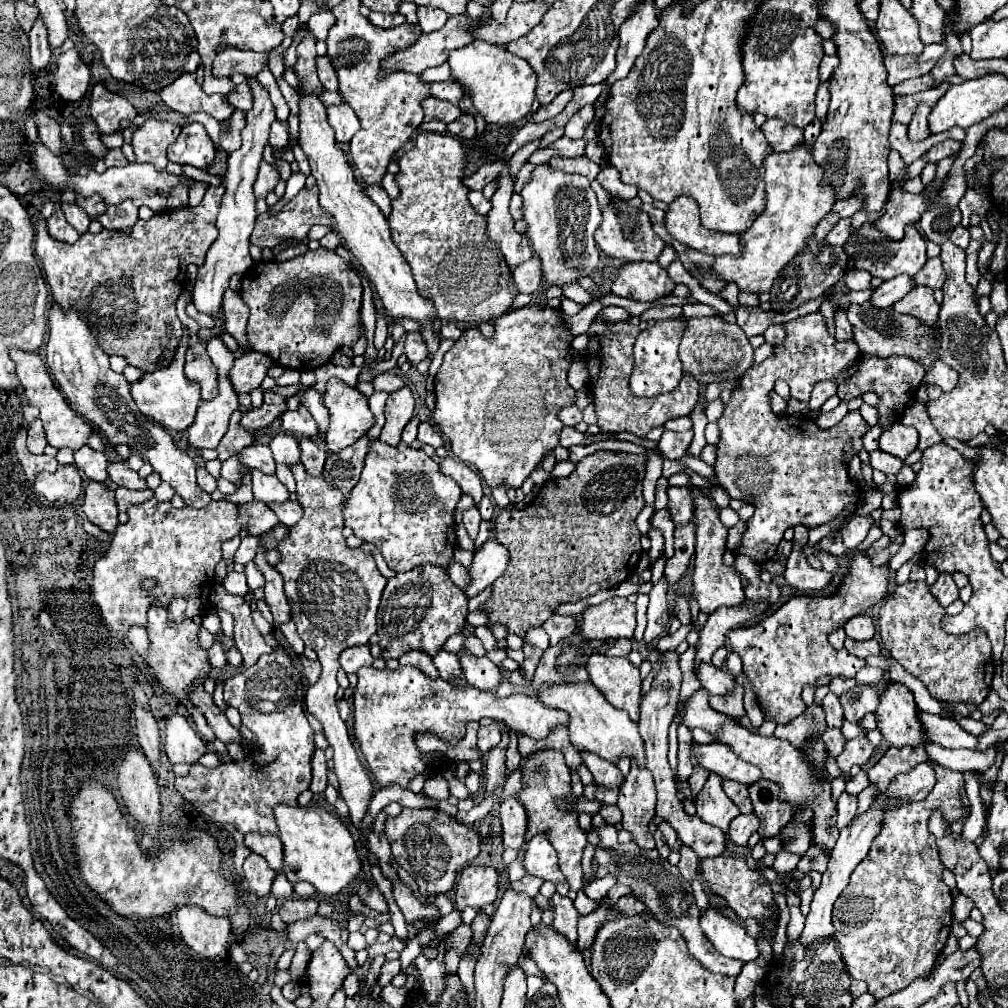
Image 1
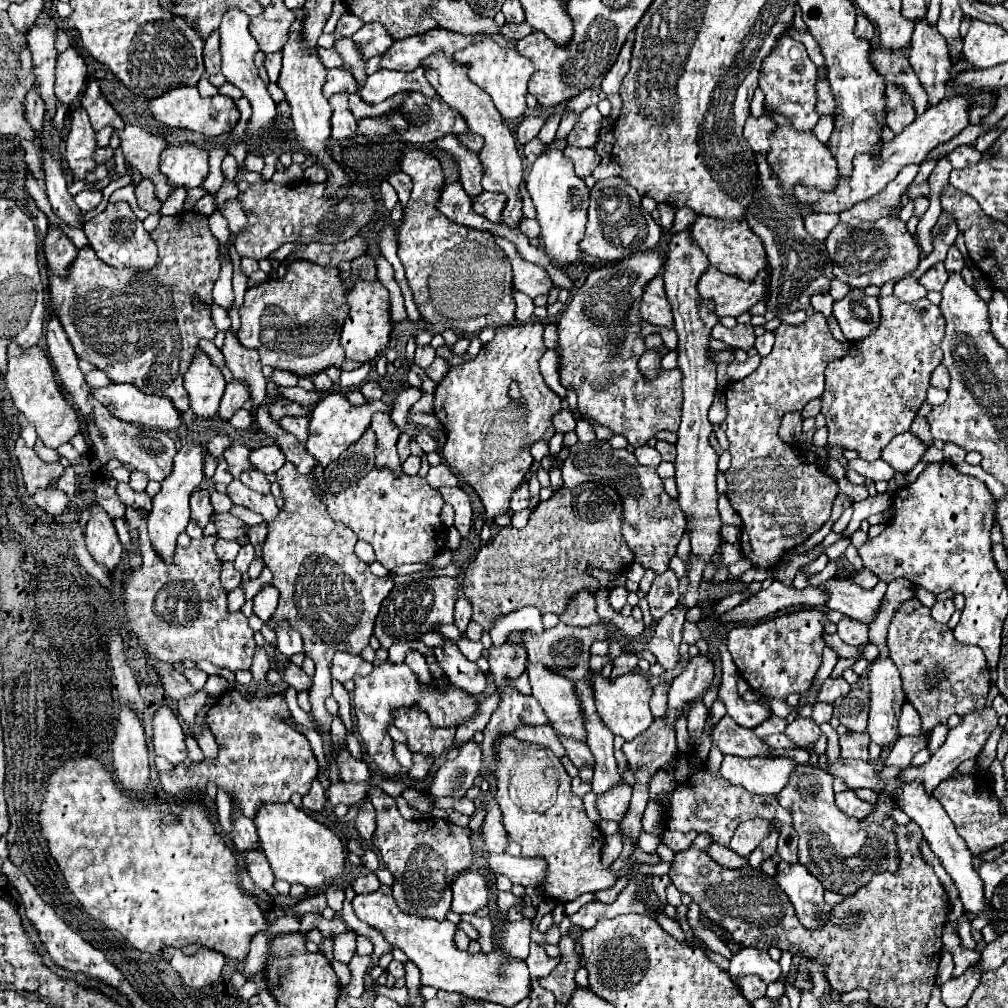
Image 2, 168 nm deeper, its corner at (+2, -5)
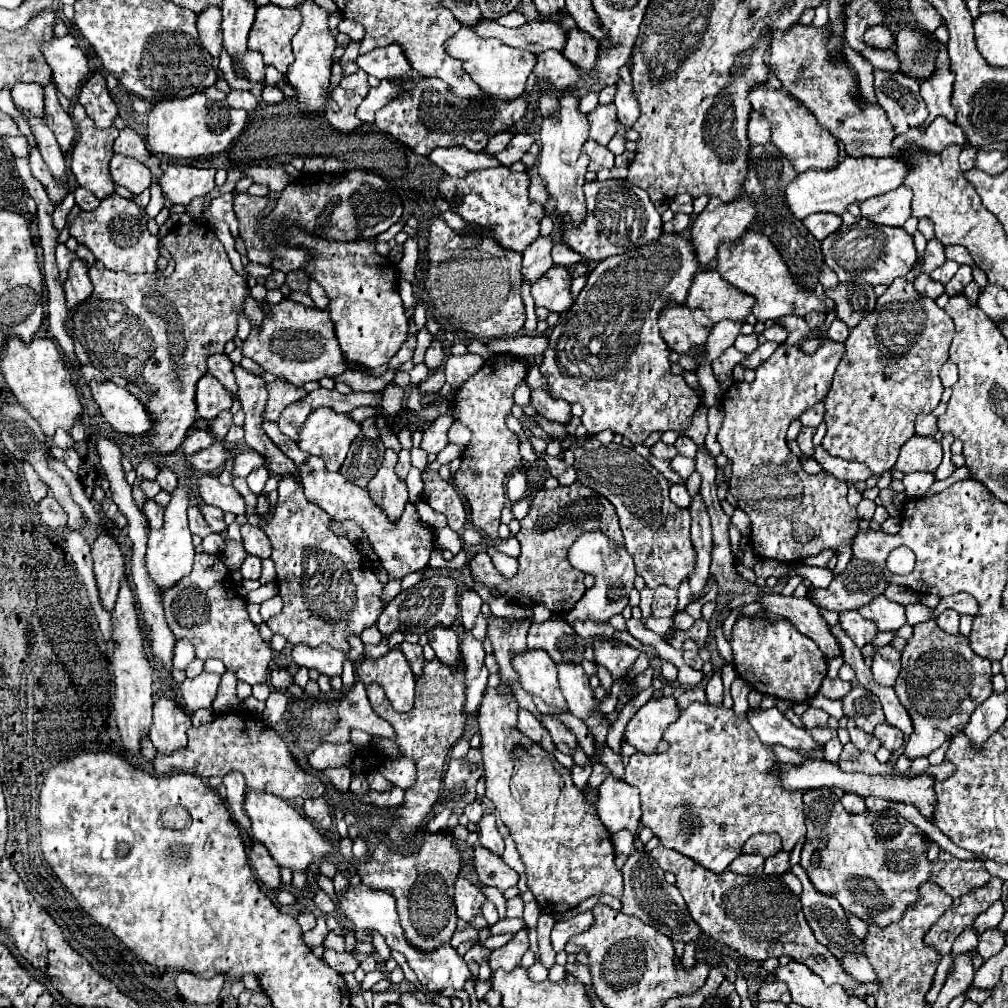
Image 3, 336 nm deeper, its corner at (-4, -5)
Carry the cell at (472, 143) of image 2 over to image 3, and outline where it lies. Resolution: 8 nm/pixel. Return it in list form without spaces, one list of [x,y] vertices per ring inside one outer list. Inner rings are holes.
[[[501,132],[501,134],[493,136],[493,138],[489,140],[489,144],[487,144],[485,152],[489,152],[489,154],[493,154],[493,152],[501,152],[501,150],[509,144],[509,140],[511,140],[511,138],[513,138],[513,136],[511,136],[509,132]]]

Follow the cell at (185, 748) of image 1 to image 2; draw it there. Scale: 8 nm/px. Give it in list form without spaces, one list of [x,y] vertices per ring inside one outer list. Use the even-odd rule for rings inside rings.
[[[161,706],[153,718],[153,748],[157,756],[179,764],[187,758],[185,732],[177,714],[169,706]]]

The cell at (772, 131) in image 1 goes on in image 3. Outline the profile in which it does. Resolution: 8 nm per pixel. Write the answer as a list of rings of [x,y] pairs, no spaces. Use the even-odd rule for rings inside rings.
[[[755,110],[749,116],[747,138],[751,140],[751,144],[767,144],[771,140],[771,128],[769,128],[767,120],[759,112],[755,112]]]

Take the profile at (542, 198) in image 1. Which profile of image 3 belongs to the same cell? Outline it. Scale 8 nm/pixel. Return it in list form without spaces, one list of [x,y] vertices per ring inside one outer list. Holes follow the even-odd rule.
[[[561,94],[559,96],[559,116],[547,116],[541,126],[541,152],[539,152],[539,174],[547,182],[547,192],[557,198],[555,216],[569,214],[573,224],[581,224],[587,208],[583,198],[585,172],[589,164],[589,156],[583,152],[583,144],[589,138],[589,120],[579,110],[577,94]]]

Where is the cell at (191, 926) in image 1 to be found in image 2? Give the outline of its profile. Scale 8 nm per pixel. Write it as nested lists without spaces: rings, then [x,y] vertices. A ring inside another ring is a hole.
[[[177,948],[171,966],[181,974],[183,982],[193,988],[203,988],[215,982],[223,970],[225,956],[213,952],[211,948],[197,948],[193,954],[185,954],[183,948]]]

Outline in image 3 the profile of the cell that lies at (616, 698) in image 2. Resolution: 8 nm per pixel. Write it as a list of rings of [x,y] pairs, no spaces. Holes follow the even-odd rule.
[[[673,696],[661,700],[651,698],[627,724],[625,742],[629,742],[643,754],[665,752],[667,742],[663,740],[663,732],[669,724],[677,722],[679,712],[681,710]]]

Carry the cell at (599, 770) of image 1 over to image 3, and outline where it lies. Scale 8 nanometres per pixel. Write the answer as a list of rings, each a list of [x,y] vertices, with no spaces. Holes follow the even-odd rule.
[[[543,714],[541,716],[541,724],[547,728],[547,732],[551,734],[551,740],[555,744],[555,748],[563,754],[573,754],[575,748],[577,748],[577,740],[573,736],[573,732],[569,728],[565,728],[563,722],[559,722],[555,716],[549,716],[549,714]]]

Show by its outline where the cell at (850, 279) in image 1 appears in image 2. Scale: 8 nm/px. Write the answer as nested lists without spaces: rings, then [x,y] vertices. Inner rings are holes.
[[[835,280],[835,282],[831,284],[831,290],[829,290],[829,294],[833,296],[833,300],[845,298],[849,292],[851,292],[851,286],[845,284],[845,282],[841,282],[841,280]]]

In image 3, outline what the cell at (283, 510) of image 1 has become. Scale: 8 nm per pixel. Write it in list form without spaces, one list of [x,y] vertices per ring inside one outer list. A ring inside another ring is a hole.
[[[213,474],[201,476],[197,480],[197,488],[199,488],[199,496],[203,498],[205,504],[217,506],[223,512],[243,514],[245,504],[243,504],[243,498],[239,496],[239,492],[233,486],[223,486],[217,480],[217,476],[213,476]]]

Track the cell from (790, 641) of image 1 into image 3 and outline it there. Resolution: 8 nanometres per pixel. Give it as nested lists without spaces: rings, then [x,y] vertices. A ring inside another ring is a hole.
[[[739,616],[731,630],[729,644],[733,648],[733,664],[739,678],[749,682],[761,694],[791,702],[809,702],[827,674],[827,662],[817,644],[783,618]],[[751,678],[755,682],[751,682]]]

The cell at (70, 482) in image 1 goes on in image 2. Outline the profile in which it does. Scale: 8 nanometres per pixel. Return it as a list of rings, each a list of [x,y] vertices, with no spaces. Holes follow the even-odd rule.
[[[58,488],[37,490],[37,492],[33,494],[33,500],[35,500],[37,506],[41,508],[41,512],[51,512],[51,514],[55,514],[55,516],[63,514],[63,510],[68,506],[67,495]]]

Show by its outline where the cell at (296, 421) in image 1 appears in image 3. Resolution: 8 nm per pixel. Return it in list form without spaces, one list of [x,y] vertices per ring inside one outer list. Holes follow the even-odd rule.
[[[303,402],[289,404],[289,406],[281,412],[281,416],[279,416],[279,420],[277,420],[279,430],[281,430],[287,438],[297,440],[297,438],[299,438],[299,428],[301,428],[301,424],[307,420],[309,412],[311,412],[311,408],[307,408],[307,404],[303,404]]]

